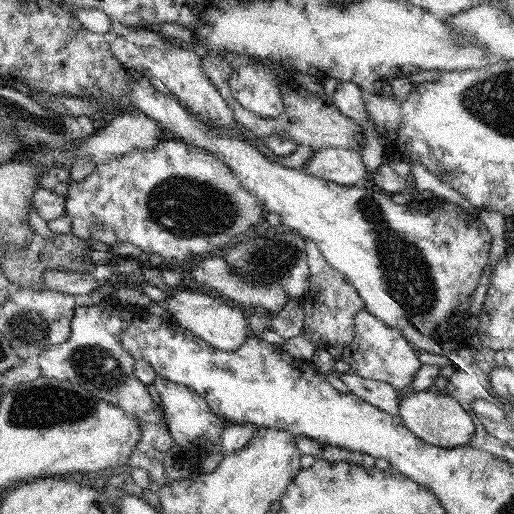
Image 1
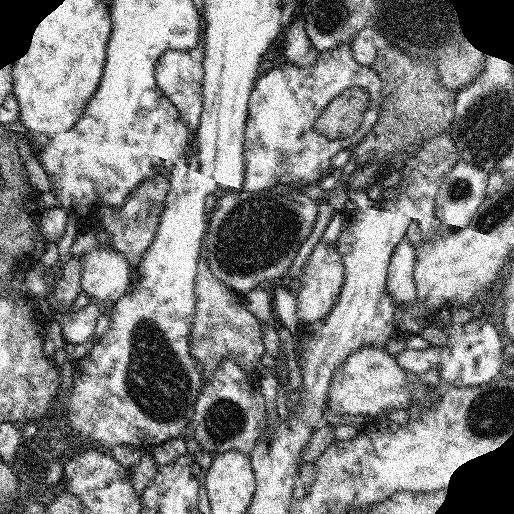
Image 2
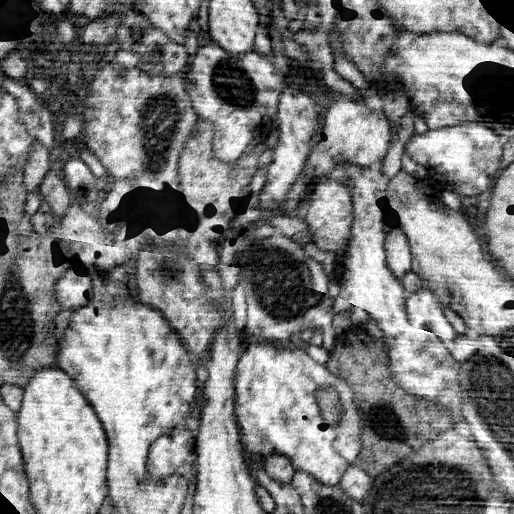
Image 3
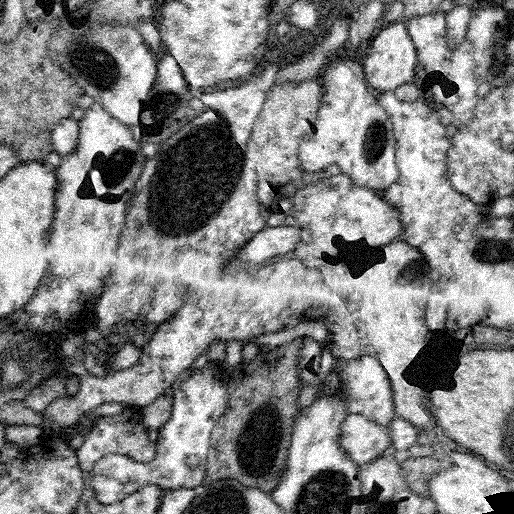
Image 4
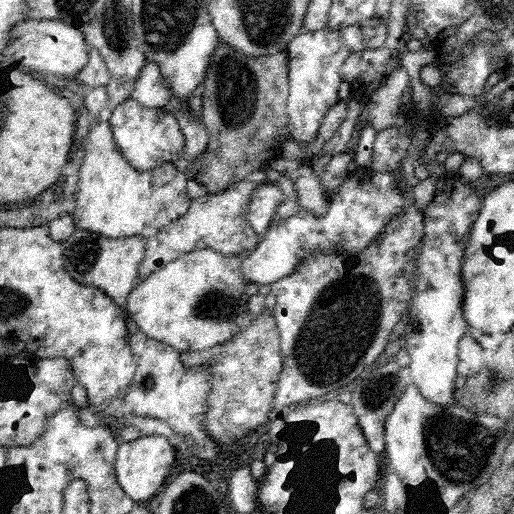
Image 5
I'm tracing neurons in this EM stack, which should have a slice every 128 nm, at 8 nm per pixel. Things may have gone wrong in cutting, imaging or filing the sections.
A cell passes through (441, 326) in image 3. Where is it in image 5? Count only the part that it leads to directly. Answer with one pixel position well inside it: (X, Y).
(151, 91)

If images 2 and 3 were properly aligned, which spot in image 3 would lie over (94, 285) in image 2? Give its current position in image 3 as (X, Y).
(96, 221)

